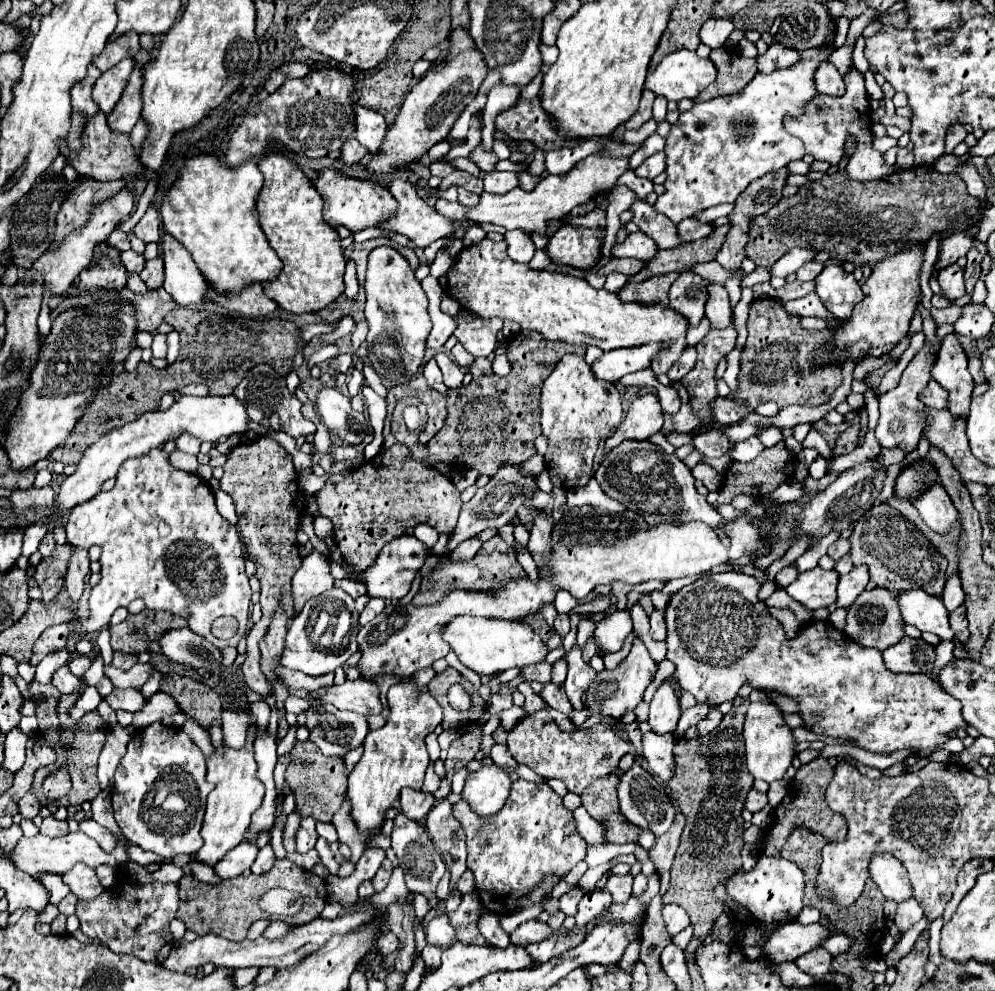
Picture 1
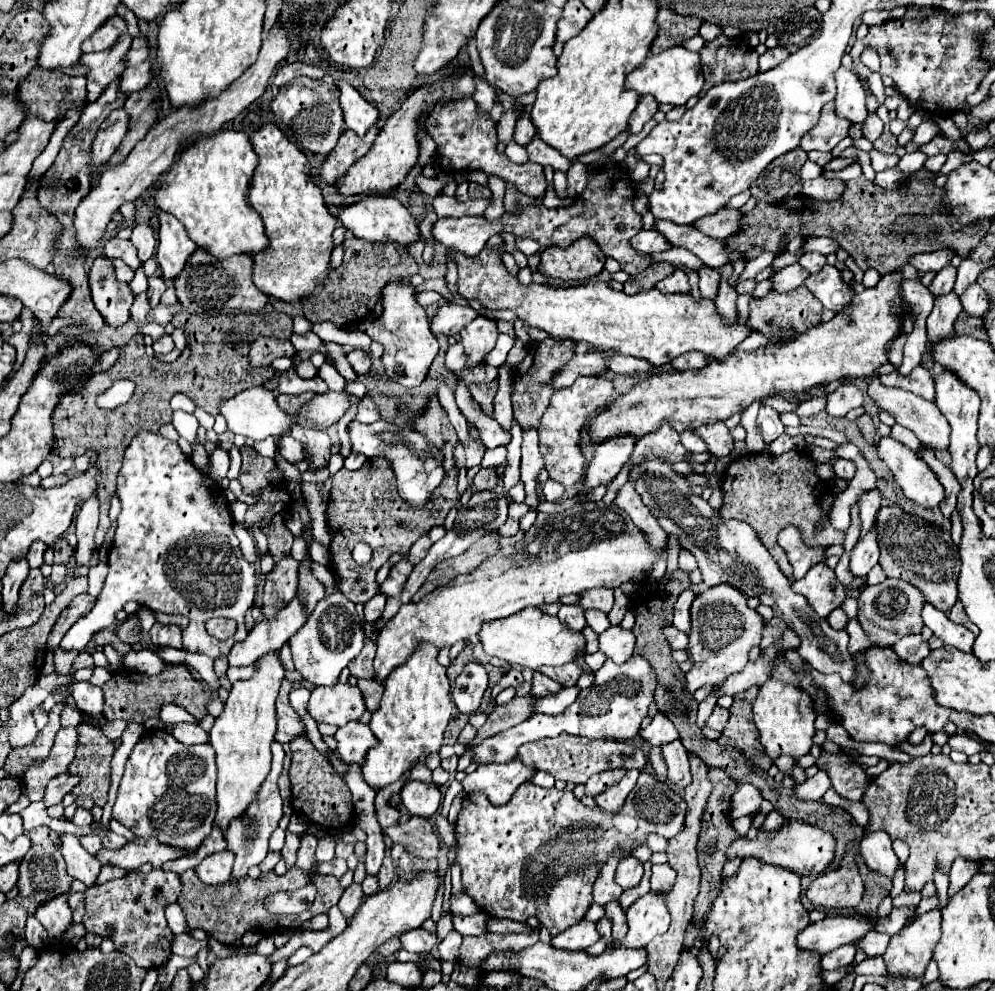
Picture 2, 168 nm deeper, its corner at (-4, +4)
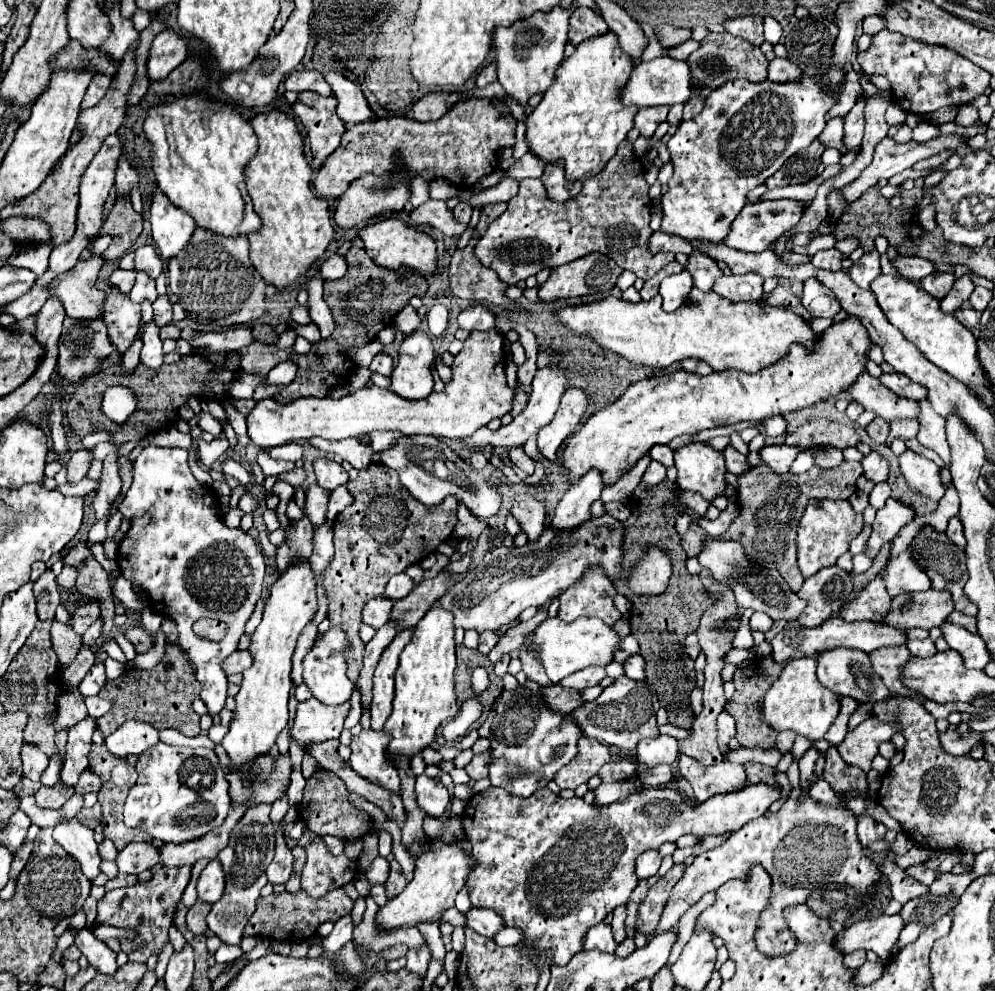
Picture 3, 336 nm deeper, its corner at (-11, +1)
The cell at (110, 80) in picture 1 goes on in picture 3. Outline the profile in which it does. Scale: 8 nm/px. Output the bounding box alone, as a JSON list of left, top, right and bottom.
[148,31,188,83]

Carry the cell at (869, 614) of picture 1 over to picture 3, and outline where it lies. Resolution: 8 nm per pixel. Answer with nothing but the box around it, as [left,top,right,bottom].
[884,589,954,631]

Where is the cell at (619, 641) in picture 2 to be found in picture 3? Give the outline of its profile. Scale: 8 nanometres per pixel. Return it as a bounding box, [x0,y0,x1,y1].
[622,653,644,681]

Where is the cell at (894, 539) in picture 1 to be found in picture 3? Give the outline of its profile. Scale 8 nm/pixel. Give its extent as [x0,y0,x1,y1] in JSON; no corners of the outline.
[912,525,976,615]

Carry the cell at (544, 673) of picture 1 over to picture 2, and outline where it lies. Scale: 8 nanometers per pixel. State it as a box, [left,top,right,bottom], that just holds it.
[541,662,583,686]

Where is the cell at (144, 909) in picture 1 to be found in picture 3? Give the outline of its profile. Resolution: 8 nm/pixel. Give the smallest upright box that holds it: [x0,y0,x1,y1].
[98,867,190,963]

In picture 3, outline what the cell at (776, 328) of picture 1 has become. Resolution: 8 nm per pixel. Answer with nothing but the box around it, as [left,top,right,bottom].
[764,279,814,321]

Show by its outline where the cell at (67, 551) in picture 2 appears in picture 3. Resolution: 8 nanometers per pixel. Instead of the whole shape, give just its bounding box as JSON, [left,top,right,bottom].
[62,543,114,637]

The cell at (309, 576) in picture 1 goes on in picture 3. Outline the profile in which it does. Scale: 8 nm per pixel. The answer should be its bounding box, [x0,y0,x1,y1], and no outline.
[224,649,252,675]

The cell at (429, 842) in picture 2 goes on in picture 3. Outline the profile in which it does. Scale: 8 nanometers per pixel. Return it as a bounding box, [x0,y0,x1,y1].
[424,817,442,841]

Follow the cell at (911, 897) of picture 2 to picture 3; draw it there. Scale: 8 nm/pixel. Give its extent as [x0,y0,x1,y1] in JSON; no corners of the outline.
[882,859,928,903]

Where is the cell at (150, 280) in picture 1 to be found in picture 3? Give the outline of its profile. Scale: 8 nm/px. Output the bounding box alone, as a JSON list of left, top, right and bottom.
[152,295,172,327]

